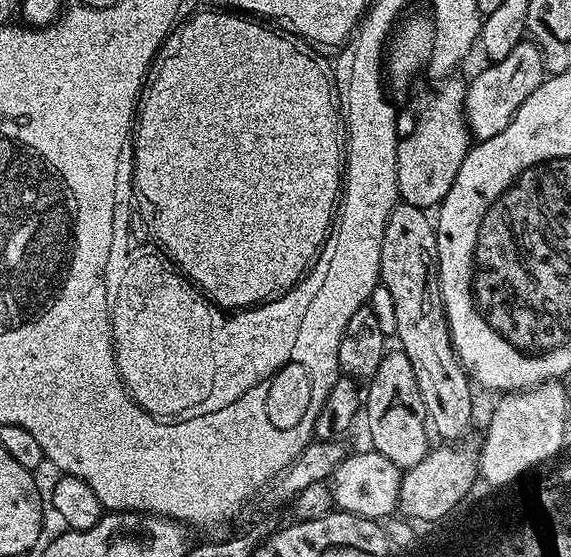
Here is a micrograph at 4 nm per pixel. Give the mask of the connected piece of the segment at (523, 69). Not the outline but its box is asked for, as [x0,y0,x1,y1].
[463,40,545,142]

